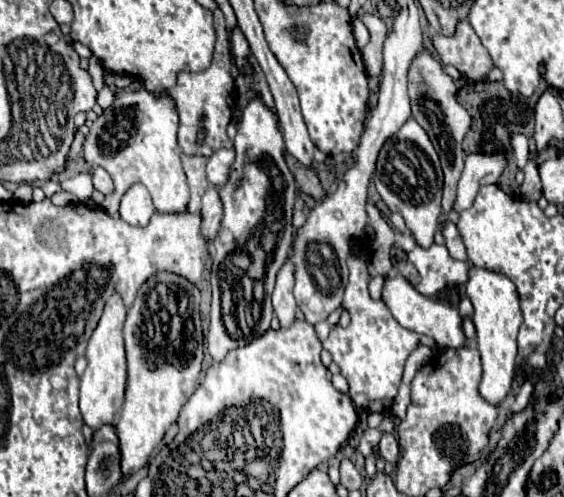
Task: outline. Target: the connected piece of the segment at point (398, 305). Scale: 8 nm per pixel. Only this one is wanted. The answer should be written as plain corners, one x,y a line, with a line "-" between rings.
396,274
394,278
392,276
386,278
382,300
388,304
390,312
398,320
398,324
404,326
406,330
412,330
412,332
418,332
418,334
426,334
426,336
434,338
436,344
442,346
442,348
464,348
468,344
466,334
462,332
462,318
460,318
458,310
452,308
452,306
446,306
446,304
438,302
438,300
422,296
400,274

